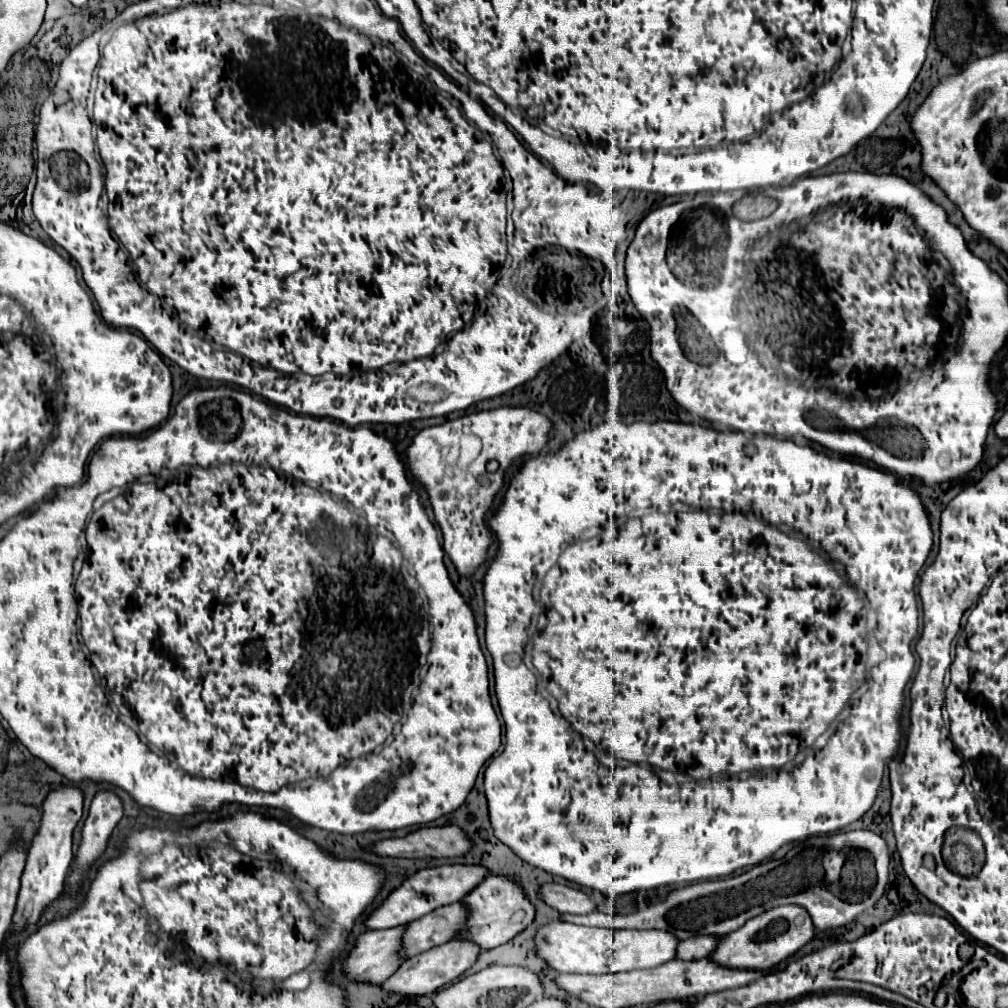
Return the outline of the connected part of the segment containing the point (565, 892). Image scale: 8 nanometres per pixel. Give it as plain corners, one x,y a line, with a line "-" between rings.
558,883
544,885
540,895
550,907
558,909
560,913
586,915
586,913
592,913
598,909
594,899
590,895
586,895
584,891
574,889
574,887
566,887
566,885
558,885

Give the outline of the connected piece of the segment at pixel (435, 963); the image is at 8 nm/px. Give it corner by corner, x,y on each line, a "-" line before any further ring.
450,939
444,945
432,947
420,955
410,957
386,983
382,983
382,987
386,991
394,991
394,993
400,993
404,997
434,993
442,985
456,981
464,971
468,971
476,963
480,953
482,953
482,949
472,939

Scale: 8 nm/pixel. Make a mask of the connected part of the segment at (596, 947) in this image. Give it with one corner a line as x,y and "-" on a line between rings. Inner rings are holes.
554,921
536,935
538,955
558,973
616,973
652,969
676,957
678,939
666,929
604,929

